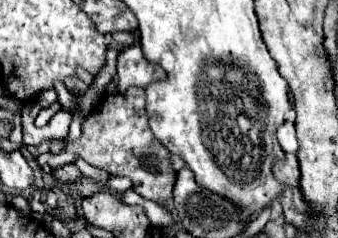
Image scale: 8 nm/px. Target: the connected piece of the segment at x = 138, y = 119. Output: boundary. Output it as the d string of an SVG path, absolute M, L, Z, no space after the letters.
M129 88L125 94L117 94L115 98L105 98L95 110L89 112L83 122L83 134L79 140L67 142L61 154L41 154L36 160L39 166L48 164L51 168L71 164L75 156L81 156L91 166L103 168L113 176L127 176L133 182L137 194L147 200L155 200L165 204L171 200L171 190L175 184L175 170L171 168L171 152L157 140L147 122L145 110L145 90Z

